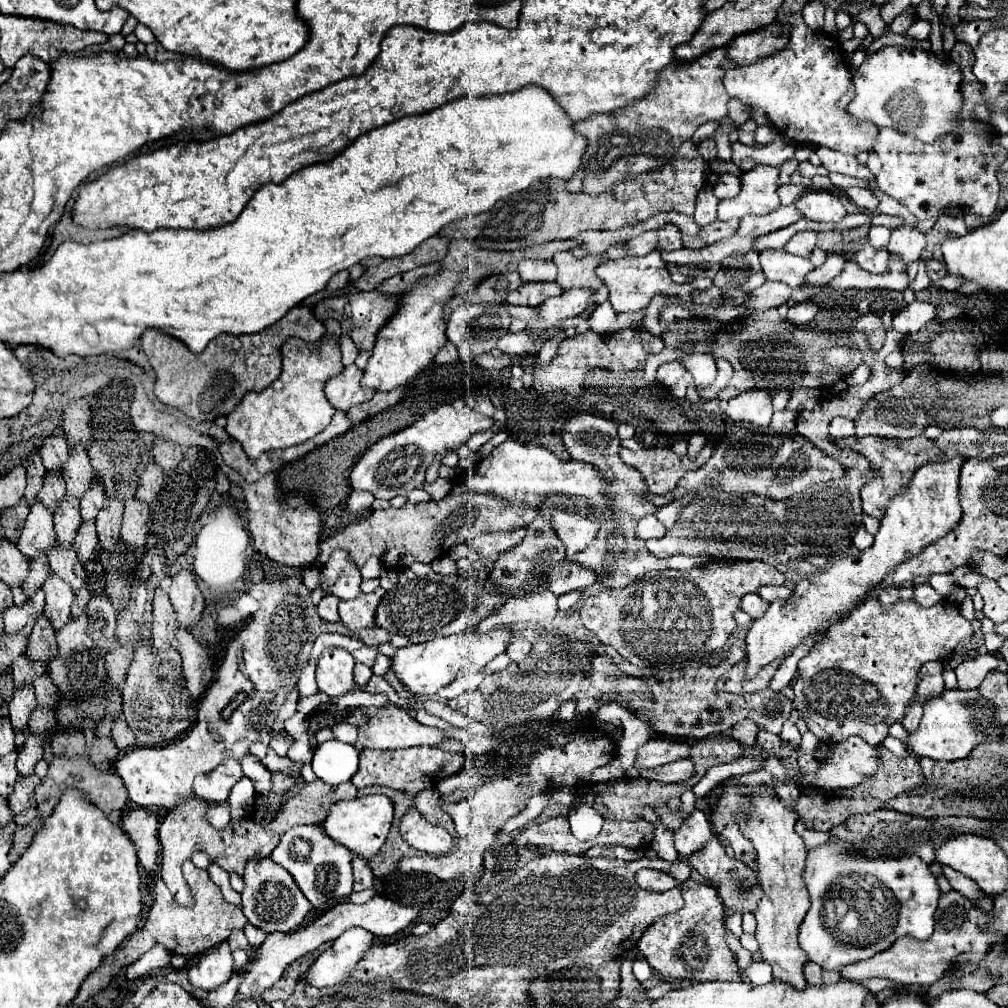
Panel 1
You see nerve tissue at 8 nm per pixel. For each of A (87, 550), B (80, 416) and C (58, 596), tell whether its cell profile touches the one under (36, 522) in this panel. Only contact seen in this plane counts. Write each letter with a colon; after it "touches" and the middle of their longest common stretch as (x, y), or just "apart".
A: apart
B: apart
C: apart

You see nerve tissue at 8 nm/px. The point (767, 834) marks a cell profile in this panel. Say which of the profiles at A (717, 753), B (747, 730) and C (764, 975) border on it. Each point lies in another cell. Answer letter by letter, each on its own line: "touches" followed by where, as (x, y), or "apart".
A: apart
B: apart
C: touches (769, 965)

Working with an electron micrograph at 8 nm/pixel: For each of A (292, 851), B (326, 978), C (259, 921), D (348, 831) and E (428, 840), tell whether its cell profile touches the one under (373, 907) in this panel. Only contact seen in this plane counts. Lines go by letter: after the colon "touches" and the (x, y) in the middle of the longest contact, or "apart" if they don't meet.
A: touches (337, 901)
B: touches (354, 927)
C: touches (283, 932)
D: apart
E: apart

